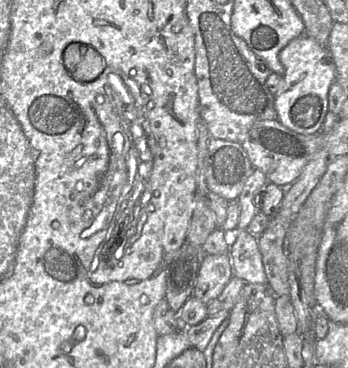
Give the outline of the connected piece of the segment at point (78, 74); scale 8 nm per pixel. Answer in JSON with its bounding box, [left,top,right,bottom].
[63,43,104,82]

